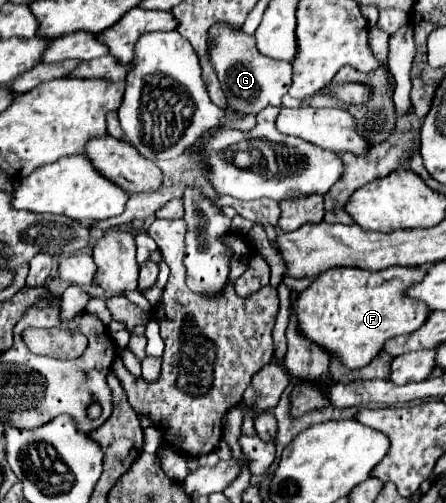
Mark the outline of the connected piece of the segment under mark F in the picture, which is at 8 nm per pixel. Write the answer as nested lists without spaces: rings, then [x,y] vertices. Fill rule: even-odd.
[[[332,268],[320,274],[302,294],[296,296],[292,308],[298,320],[298,330],[310,342],[324,348],[324,352],[336,356],[346,368],[358,370],[380,352],[388,338],[414,332],[426,322],[428,308],[424,308],[420,300],[404,296],[404,290],[416,284],[424,274],[424,268],[386,268],[384,272],[364,272],[360,268]]]

